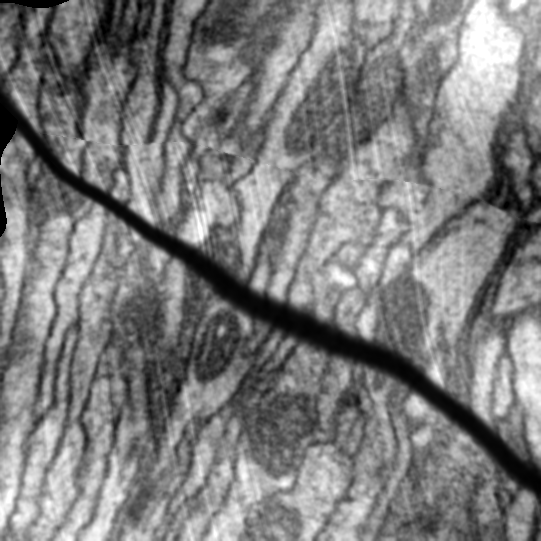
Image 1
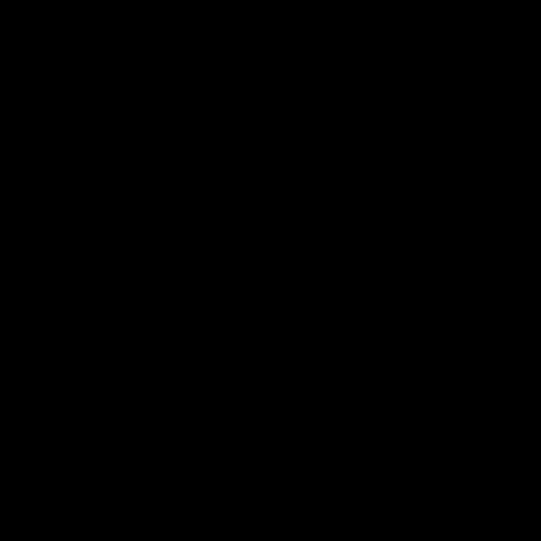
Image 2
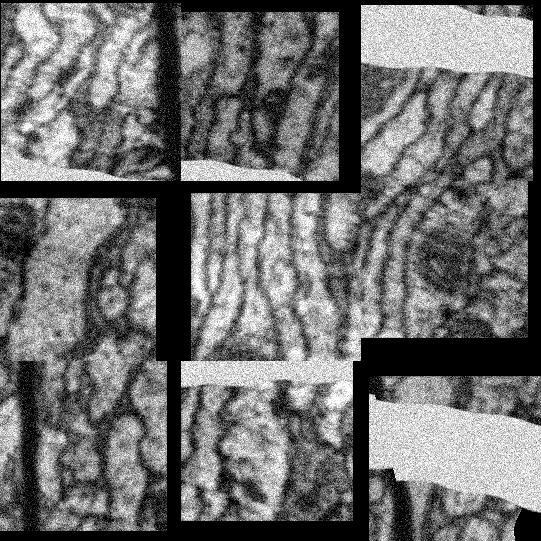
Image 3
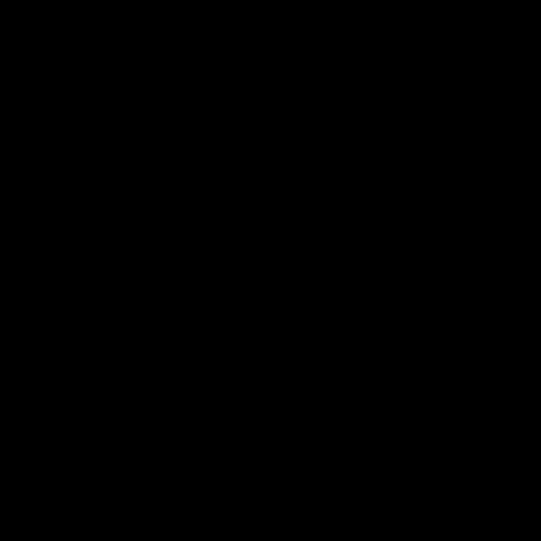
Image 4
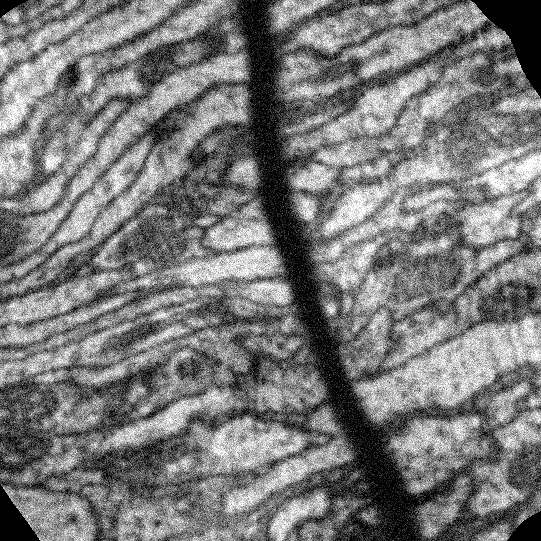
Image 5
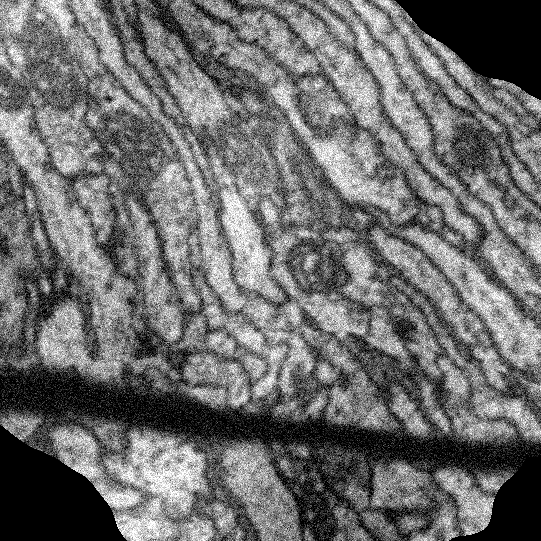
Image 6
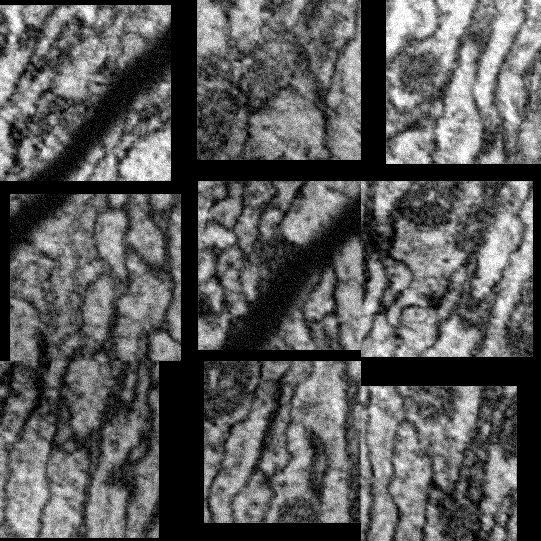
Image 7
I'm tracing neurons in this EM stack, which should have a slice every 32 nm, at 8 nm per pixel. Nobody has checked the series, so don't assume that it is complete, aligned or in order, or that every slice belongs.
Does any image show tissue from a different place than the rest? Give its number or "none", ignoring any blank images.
none

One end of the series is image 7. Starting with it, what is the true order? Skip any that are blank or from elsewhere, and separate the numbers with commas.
7, 1, 6, 3, 5

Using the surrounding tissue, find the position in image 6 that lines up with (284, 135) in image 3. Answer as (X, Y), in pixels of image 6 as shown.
(417, 259)

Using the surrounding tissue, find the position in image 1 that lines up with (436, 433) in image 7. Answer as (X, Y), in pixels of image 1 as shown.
(138, 358)

